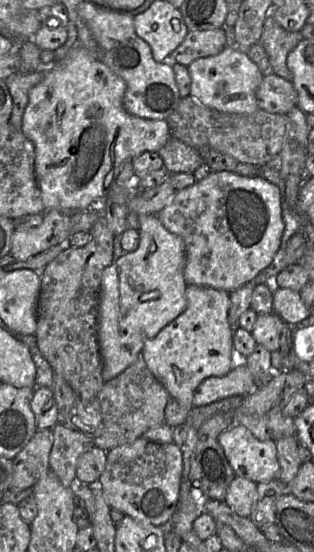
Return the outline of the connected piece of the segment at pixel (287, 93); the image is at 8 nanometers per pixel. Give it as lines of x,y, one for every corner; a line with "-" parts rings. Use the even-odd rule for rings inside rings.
273,73
265,74
256,98
259,109
270,113
288,114
298,106
298,95
293,84

